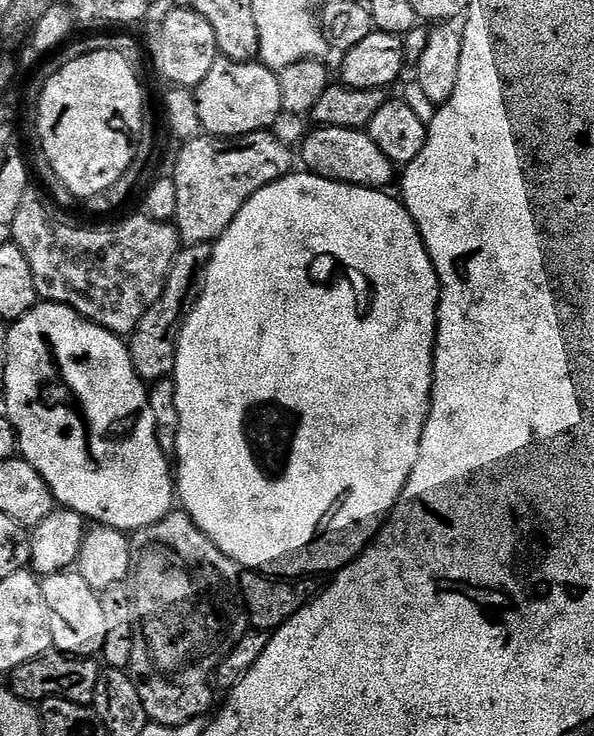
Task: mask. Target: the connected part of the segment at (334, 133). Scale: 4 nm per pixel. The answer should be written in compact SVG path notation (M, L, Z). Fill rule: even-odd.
M313 127L298 148L298 156L304 159L303 167L327 180L337 180L343 184L353 184L363 188L387 189L388 183L395 181L397 169L378 150L378 146L368 137L367 131L358 128Z

